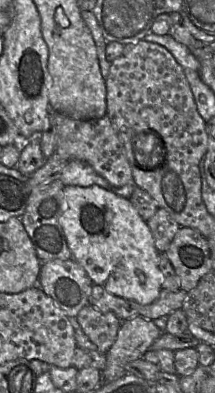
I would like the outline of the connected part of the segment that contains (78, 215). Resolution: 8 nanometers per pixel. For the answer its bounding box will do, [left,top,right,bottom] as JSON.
[59,185,162,305]

